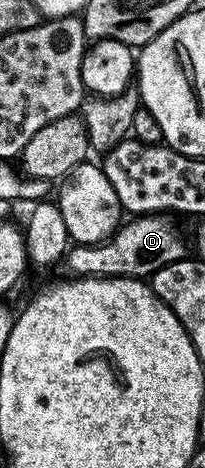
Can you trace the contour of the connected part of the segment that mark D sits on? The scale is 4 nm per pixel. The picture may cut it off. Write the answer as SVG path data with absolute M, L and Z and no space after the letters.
M144 213L129 218L130 222L122 223L113 236L97 245L79 245L67 248L64 254L64 265L71 269L74 277L136 277L148 279L160 267L168 267L168 263L176 263L187 256L186 249L178 245L178 229L174 226L175 218L165 213Z

